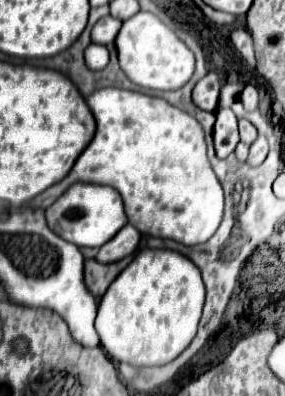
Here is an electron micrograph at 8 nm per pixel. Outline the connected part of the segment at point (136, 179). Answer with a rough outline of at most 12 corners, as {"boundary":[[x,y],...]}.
{"boundary":[[95,90],[95,138],[61,182],[121,194],[185,246],[223,218],[203,126],[163,98]]}

